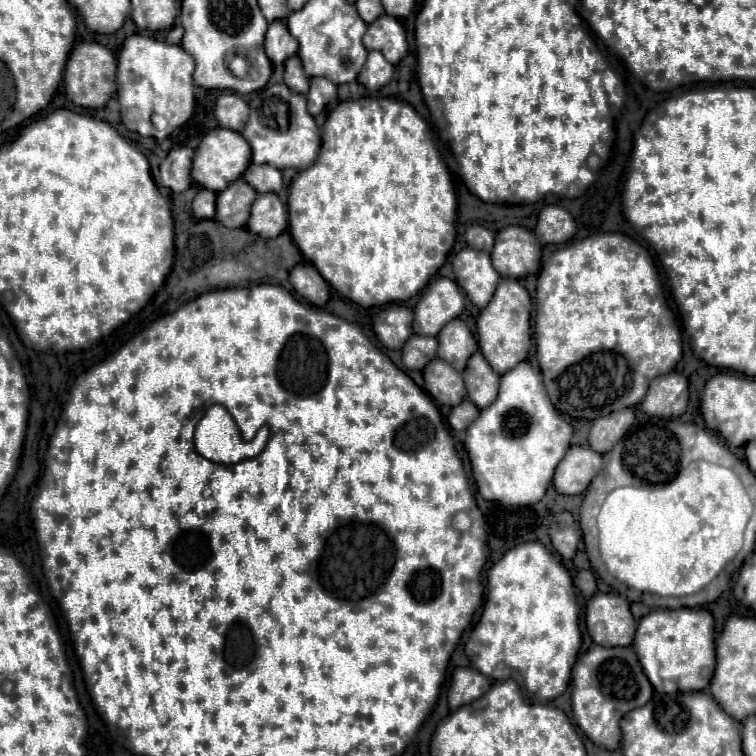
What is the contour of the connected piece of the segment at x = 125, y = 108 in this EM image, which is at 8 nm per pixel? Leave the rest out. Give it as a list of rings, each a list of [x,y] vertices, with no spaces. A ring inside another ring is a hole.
[[[133,34],[125,38],[117,56],[117,100],[121,108],[121,120],[127,130],[141,136],[153,136],[157,140],[167,138],[175,128],[183,126],[195,110],[195,84],[193,84],[193,58],[181,48],[149,36]],[[153,114],[167,118],[167,128],[157,130],[151,122]]]

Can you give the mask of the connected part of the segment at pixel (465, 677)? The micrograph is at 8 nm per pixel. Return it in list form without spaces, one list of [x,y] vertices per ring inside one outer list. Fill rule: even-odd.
[[[455,668],[447,692],[451,710],[477,700],[487,688],[487,678],[475,668]]]

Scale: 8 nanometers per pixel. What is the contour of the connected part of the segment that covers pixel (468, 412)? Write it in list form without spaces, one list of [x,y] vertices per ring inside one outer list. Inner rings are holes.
[[[463,400],[461,404],[457,404],[457,408],[451,408],[447,422],[451,424],[453,430],[465,430],[477,416],[479,416],[479,408],[473,402]]]

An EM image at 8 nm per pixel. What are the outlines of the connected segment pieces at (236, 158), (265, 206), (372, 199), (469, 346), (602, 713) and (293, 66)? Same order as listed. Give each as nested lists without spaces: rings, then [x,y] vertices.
[[[215,128],[201,140],[199,148],[195,150],[191,178],[195,182],[199,182],[201,186],[213,190],[213,192],[221,192],[233,180],[239,180],[243,176],[249,162],[251,162],[251,156],[249,156],[247,140],[239,132],[233,132],[233,130],[227,130],[227,128]]]
[[[257,194],[247,228],[261,238],[275,238],[287,228],[287,208],[277,194]]]
[[[367,96],[367,98],[359,98],[359,100],[345,100],[339,106],[335,106],[325,120],[325,130],[321,128],[321,140],[323,140],[323,144],[321,144],[321,152],[319,152],[317,162],[313,166],[309,166],[307,170],[301,170],[297,174],[297,178],[291,182],[289,200],[287,200],[289,232],[293,236],[293,242],[303,252],[303,258],[307,262],[311,262],[321,272],[321,276],[325,276],[325,280],[341,296],[345,296],[345,298],[349,298],[355,304],[365,306],[365,308],[381,306],[387,302],[403,302],[403,300],[409,300],[411,296],[419,295],[443,266],[449,250],[453,248],[456,236],[457,200],[455,190],[451,184],[449,170],[443,164],[439,150],[435,148],[435,144],[429,136],[427,122],[407,102],[399,102],[393,98],[369,98]]]
[[[459,318],[445,324],[445,328],[439,332],[437,340],[439,340],[437,356],[441,360],[449,362],[457,372],[463,372],[469,356],[479,350],[477,340],[473,338],[471,330]]]
[[[591,646],[573,666],[573,720],[585,736],[607,750],[615,750],[621,740],[619,720],[625,712],[645,706],[653,696],[653,686],[643,674],[633,648]]]
[[[291,56],[284,65],[283,82],[299,94],[307,94],[309,90],[309,78],[303,74],[303,66],[299,56]]]

